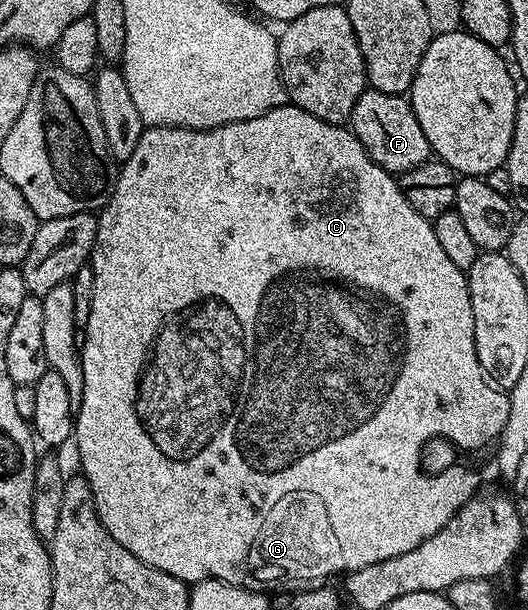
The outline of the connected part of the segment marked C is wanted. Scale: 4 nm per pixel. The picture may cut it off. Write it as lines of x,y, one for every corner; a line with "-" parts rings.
292,105
272,107
259,117
251,117
247,121
228,123
222,127
194,129
191,127
151,127
139,137
139,145
135,145
135,153
127,157
119,167
117,180
108,203
101,208
97,220
97,236
93,242
91,256
93,269
93,296
91,297
91,317
83,328
83,342
80,344
81,360
83,361
83,401
75,411
75,444
77,455
81,458
80,474
84,475
93,494
93,504
102,525
139,561
159,569
163,573
171,573
171,577
179,577
190,585
204,579
227,581
241,579
245,575
245,559
249,559
249,551
257,547
257,535
261,535
261,511
269,507
269,503
277,503
281,495
289,495
289,491
317,491
325,503
329,503
329,519
337,523
337,535
341,535
341,547
349,547
349,539
353,539
353,571
363,569
363,565
375,565
379,561
387,561
391,557
399,557
403,553
411,553
427,537
435,537
465,502
473,498
478,490
473,475
465,467
449,467
438,475
428,475
421,468
421,450
425,443
432,439
453,439
457,447
465,451
473,451
484,443
491,444
498,438
508,417
509,396
498,389
487,378
484,369
479,365
479,357
475,353
475,317
471,313
471,293
466,272
459,269
447,258
447,252
439,246
435,238
432,222
423,217
415,209
411,209
411,201
401,191
401,184
374,161
363,149
363,145
353,135
348,126
319,121
319,117
311,117
303,109

